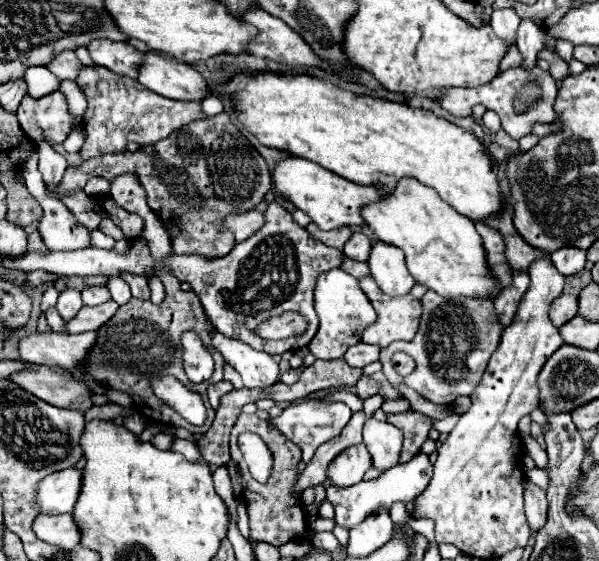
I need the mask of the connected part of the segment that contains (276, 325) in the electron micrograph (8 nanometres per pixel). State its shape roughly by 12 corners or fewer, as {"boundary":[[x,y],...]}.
{"boundary":[[282,313],[256,327],[266,339],[304,333],[304,315]]}

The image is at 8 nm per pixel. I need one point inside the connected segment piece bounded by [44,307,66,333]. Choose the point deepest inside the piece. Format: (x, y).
(55, 321)

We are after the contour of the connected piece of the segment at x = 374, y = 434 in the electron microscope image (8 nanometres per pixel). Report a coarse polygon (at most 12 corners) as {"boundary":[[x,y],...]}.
{"boundary":[[368,419],[364,445],[378,471],[394,467],[402,431]]}

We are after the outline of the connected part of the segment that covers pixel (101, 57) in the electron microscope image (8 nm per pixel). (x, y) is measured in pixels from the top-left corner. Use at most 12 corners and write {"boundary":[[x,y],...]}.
{"boundary":[[92,41],[96,61],[122,77],[138,79],[144,53],[128,43]]}

